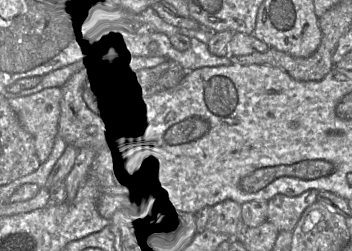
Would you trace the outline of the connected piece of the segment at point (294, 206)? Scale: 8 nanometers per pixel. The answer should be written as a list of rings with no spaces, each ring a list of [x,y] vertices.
[[[310,189],[299,196],[278,194],[268,201],[267,221],[279,231],[293,231],[303,212],[317,201],[319,191]]]

